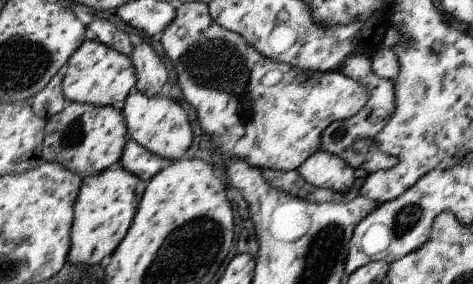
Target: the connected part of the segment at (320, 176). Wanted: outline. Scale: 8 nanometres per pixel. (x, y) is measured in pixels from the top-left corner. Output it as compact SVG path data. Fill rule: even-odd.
M320 149L312 154L297 172L306 184L316 188L330 188L335 192L347 192L355 186L355 168L342 157Z

